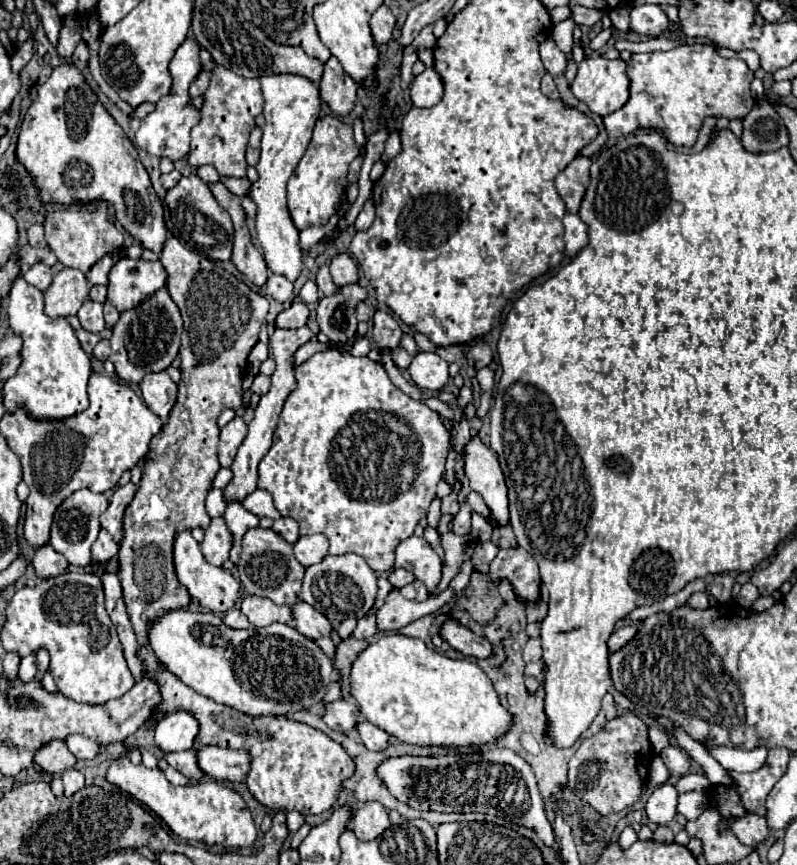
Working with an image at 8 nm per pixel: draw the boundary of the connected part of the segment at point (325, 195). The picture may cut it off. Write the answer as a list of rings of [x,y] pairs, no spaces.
[[[325,115],[315,123],[313,139],[287,183],[287,205],[291,219],[299,231],[307,227],[327,225],[331,215],[339,209],[339,199],[347,185],[349,163],[357,155],[359,155],[359,147],[353,139],[351,125],[343,123],[333,115]]]

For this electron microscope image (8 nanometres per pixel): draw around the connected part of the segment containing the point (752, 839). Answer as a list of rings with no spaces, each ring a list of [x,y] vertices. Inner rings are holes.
[[[745,813],[741,817],[735,817],[731,821],[731,831],[735,833],[735,837],[749,847],[755,847],[757,843],[765,841],[769,835],[769,827],[765,817],[757,817],[755,813]]]

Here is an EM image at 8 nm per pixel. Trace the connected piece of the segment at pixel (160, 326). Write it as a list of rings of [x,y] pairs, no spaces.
[[[159,289],[139,307],[123,311],[121,319],[113,327],[109,355],[119,379],[123,379],[125,383],[141,383],[147,373],[165,371],[179,353],[181,333],[183,333],[181,313],[173,299],[169,297],[167,289]]]

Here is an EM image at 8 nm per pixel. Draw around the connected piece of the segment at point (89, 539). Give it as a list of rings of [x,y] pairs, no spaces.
[[[81,489],[81,491],[75,491],[71,497],[67,497],[57,513],[55,513],[55,519],[53,519],[53,527],[51,527],[51,547],[55,551],[59,551],[67,561],[69,565],[75,565],[75,567],[85,567],[91,563],[91,545],[93,541],[97,539],[97,533],[99,533],[99,515],[107,509],[109,501],[105,495],[97,495],[89,489]]]

